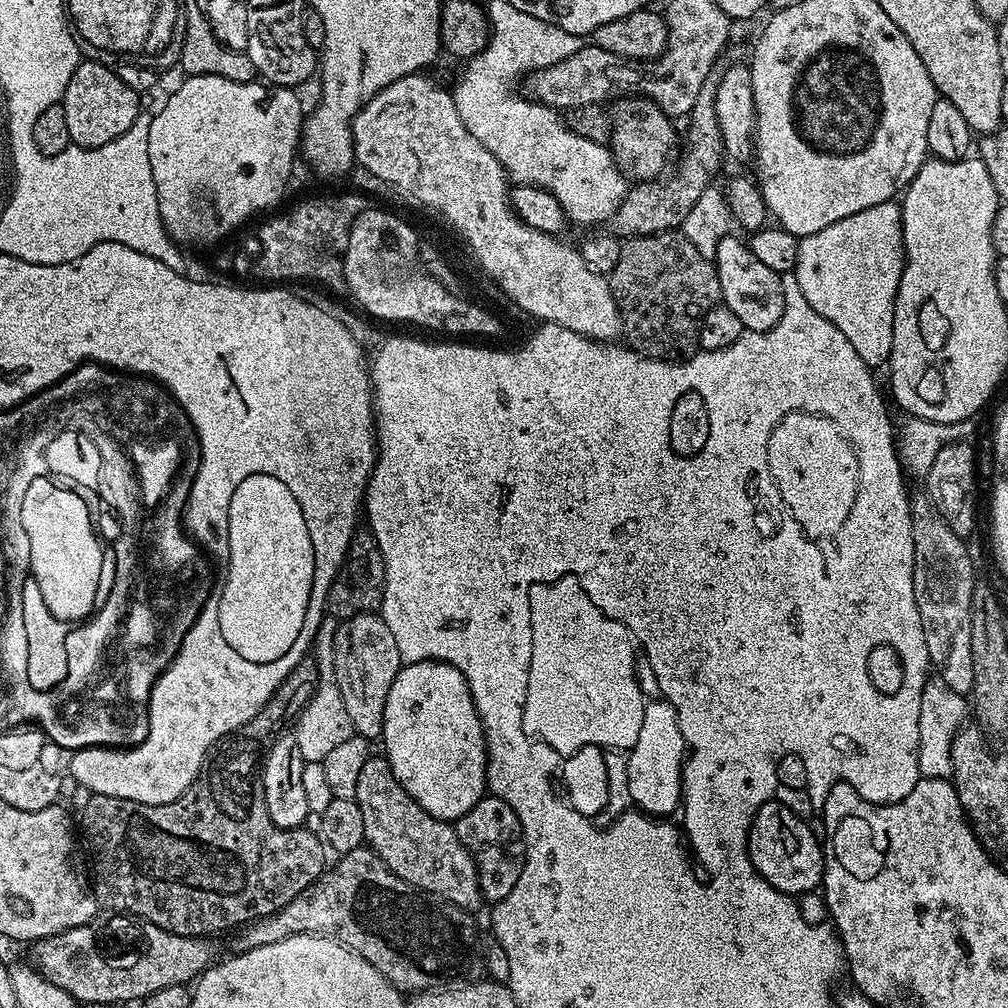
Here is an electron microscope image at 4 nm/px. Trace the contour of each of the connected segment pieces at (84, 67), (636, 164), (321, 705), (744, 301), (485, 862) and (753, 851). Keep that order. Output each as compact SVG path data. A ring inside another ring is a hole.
M85 59L77 63L70 82L64 88L62 103L66 127L70 129L72 144L80 148L96 148L118 138L142 110L141 97L107 63Z
M640 94L617 99L611 105L610 151L625 177L636 182L647 182L663 177L668 163L677 159L676 128L672 125L675 124L673 117L665 113L655 101L636 95Z
M325 618L318 626L314 641L314 659L320 671L318 686L314 690L310 702L294 721L294 733L304 761L323 761L326 754L330 754L330 750L334 750L341 742L346 742L346 738L354 735L350 714L346 714L346 706L342 702L342 690L338 690L338 678L334 670L336 625L335 619Z
M729 234L716 247L715 261L720 278L722 300L725 307L734 310L750 332L768 332L781 321L787 304L786 286L781 273L770 270L758 261L751 247Z
M488 794L469 812L462 814L454 827L462 846L466 846L470 858L474 858L483 899L488 902L504 900L506 894L514 890L514 882L518 882L524 865L524 834L518 814L497 796Z
M773 798L756 812L754 827L748 831L748 853L752 866L778 891L796 898L799 892L812 892L825 883L824 852L820 840L812 833L809 821L794 814L779 799Z

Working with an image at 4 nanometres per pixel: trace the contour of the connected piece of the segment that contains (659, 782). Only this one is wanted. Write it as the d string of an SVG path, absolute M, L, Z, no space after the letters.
M663 698L649 699L644 706L638 741L627 753L628 790L632 804L645 815L659 818L676 812L683 797L687 740L678 726L677 708Z

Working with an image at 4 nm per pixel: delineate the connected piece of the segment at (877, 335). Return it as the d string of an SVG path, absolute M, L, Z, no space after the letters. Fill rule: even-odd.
M895 199L882 202L878 206L870 206L858 214L850 214L850 218L842 218L842 222L834 222L834 226L826 226L826 230L818 230L818 234L810 234L800 240L798 262L794 269L794 283L802 290L806 302L810 302L810 306L814 306L814 310L818 310L818 314L822 314L822 318L826 318L826 322L834 322L834 326L838 326L838 330L842 330L842 334L846 334L846 342L850 342L850 346L854 346L854 350L858 350L858 358L862 358L862 362L873 370L879 369L879 364L887 365L892 358L894 306L896 305L896 295L898 294L900 279L904 273L905 259L904 217L901 205Z

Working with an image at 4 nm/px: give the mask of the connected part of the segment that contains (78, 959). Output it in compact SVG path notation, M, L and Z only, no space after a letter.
M112 914L109 920L83 924L65 932L35 941L35 967L45 980L54 982L62 990L71 994L77 1002L84 1004L120 1004L123 1000L139 1002L145 996L154 994L166 986L187 985L195 981L201 972L205 972L213 963L212 948L199 935L179 936L162 930L153 924L137 923L133 917Z

